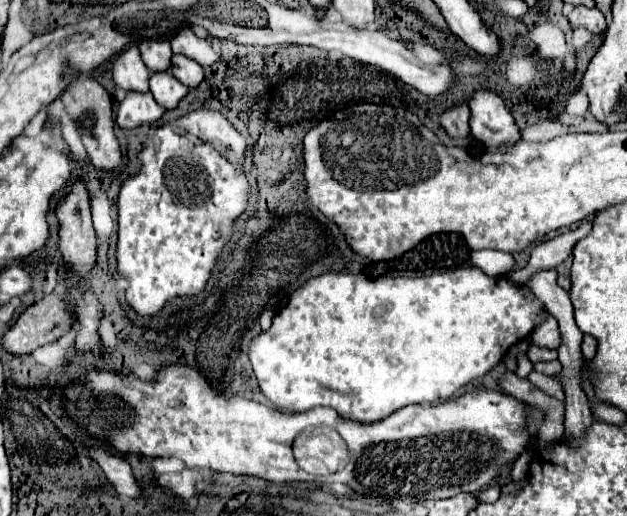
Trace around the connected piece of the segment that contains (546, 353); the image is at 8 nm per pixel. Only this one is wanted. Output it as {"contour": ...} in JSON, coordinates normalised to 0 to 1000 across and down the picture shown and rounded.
{"contour":[[[845,669],[845,680],[842,680],[842,696],[848,703],[858,703],[858,700],[877,700],[877,696],[887,696],[890,684],[884,676],[864,676],[864,672],[855,672],[855,669]]]}

